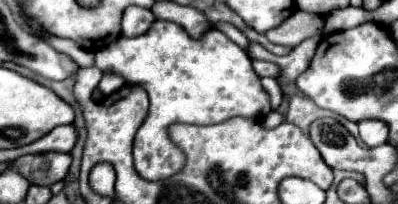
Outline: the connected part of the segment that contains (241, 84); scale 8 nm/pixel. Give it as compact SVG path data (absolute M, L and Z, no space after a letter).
M154 21L152 27L140 37L118 37L106 49L96 53L96 67L100 71L114 71L122 75L128 83L140 85L146 89L149 97L147 117L134 137L134 167L142 179L158 181L168 179L185 164L185 156L173 142L167 142L168 127L172 123L190 123L190 125L210 125L220 123L230 117L264 117L272 111L270 97L260 85L260 77L254 73L248 55L230 41L222 31L208 31L202 39L192 39L180 25L172 21Z

